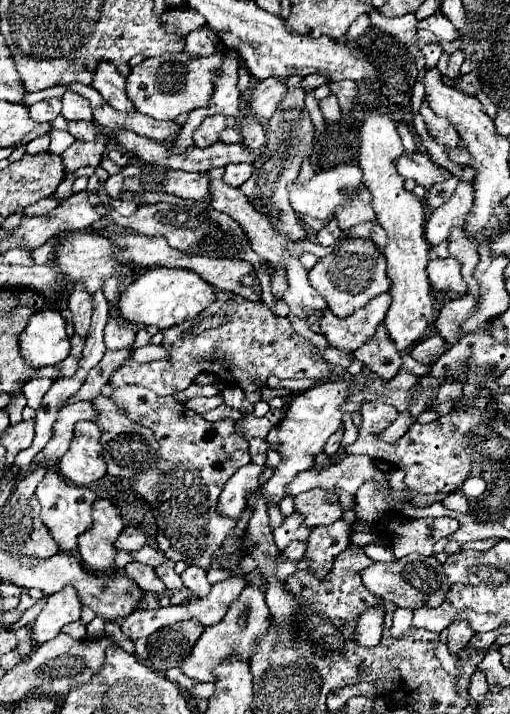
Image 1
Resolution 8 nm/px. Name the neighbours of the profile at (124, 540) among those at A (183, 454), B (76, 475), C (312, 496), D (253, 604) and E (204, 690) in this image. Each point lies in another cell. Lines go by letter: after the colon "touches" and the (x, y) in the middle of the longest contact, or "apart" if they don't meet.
A: touches (136, 525)
B: apart
C: apart
D: apart
E: apart

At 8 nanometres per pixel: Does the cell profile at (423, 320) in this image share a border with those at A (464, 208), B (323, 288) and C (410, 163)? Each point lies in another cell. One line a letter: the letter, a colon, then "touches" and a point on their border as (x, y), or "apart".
A: touches (425, 235)
B: touches (386, 271)
C: touches (395, 167)

